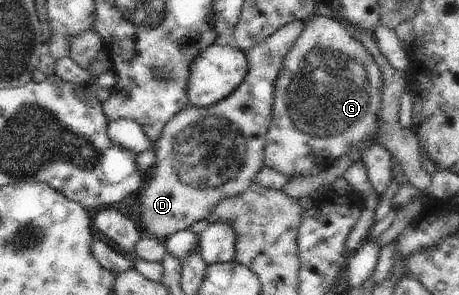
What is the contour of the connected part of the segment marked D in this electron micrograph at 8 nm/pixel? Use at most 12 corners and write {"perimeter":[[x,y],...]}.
{"perimeter":[[305,23],[248,50],[248,74],[153,144],[142,233],[166,241],[252,186],[276,80]]}

